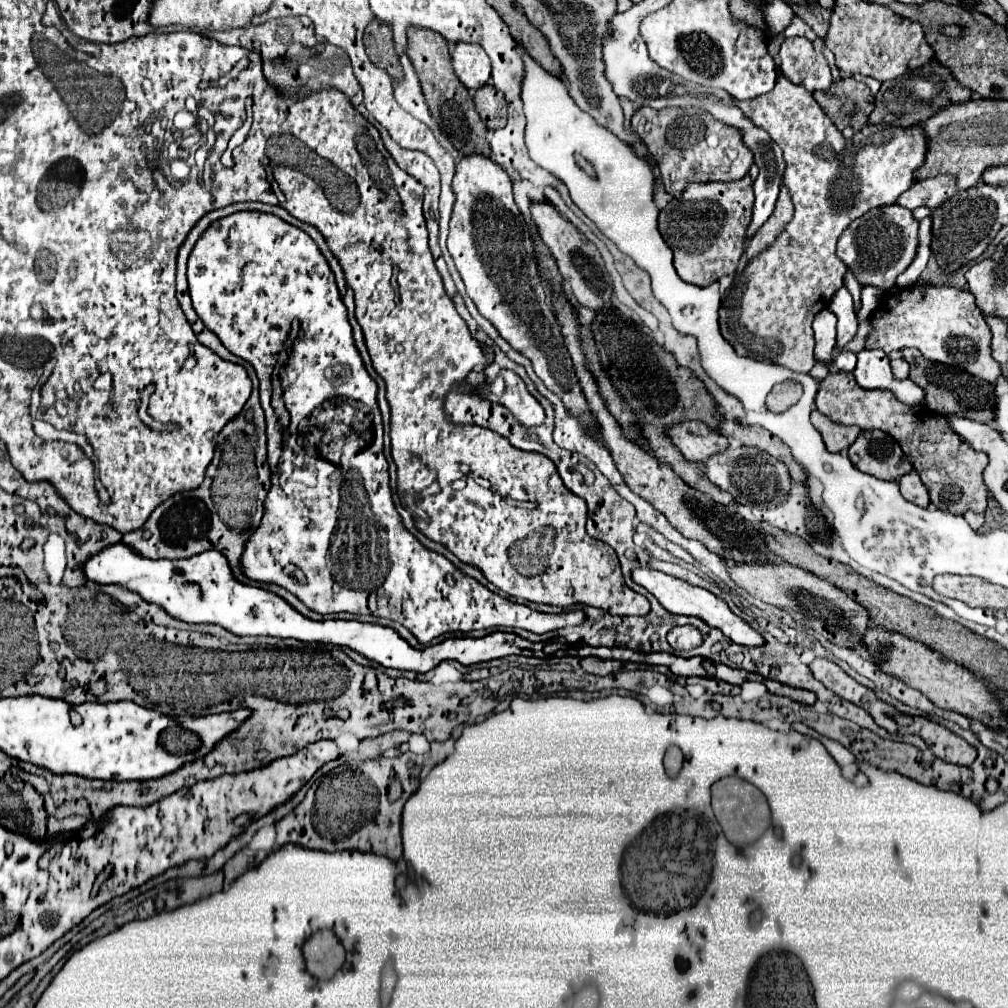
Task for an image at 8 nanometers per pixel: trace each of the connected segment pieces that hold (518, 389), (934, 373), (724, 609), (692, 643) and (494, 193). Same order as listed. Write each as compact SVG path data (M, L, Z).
M501 369L498 374L505 381L505 390L499 399L499 403L505 405L507 409L511 409L511 413L523 425L539 425L539 421L543 421L543 417L545 417L543 407L529 393L523 379L507 369Z
M903 349L903 359L911 365L911 375L909 379L919 385L925 391L925 401L927 407L935 413L943 415L957 415L957 417L967 417L979 423L989 423L995 417L995 385L987 383L979 377L969 375L967 371L943 363L933 363L921 357L917 349Z
M637 567L631 571L631 579L645 587L651 595L657 597L657 601L673 615L687 615L687 617L699 617L701 621L705 621L707 625L715 627L715 629L721 629L723 635L727 635L733 643L737 645L743 645L743 647L761 647L765 645L765 639L761 633L757 633L749 623L745 623L741 617L737 617L723 599L715 597L711 591L703 589L703 587L695 587L695 585L689 585L687 581L683 579L677 579L673 575L667 575L667 573L661 573L661 571L655 571L655 569L649 569L649 567Z
M675 627L669 631L667 635L669 639L669 645L673 649L693 649L699 645L701 641L701 633L695 629L695 627Z
M471 155L471 157L461 159L461 163L457 165L457 173L453 179L453 191L455 191L457 201L453 207L451 221L449 221L447 249L455 261L457 271L461 273L467 295L471 297L471 301L475 303L479 313L493 323L493 327L499 331L499 335L509 345L519 349L519 353L523 353L533 363L537 377L547 385L547 389L551 389L563 401L565 411L571 417L577 417L581 427L589 435L597 437L599 435L597 419L587 405L587 399L583 395L583 389L581 389L579 379L573 369L571 355L565 349L559 319L549 309L547 291L541 285L541 277L537 273L537 263L533 259L531 229L529 229L529 223L525 221L523 213L519 211L519 207L513 201L513 183L511 183L509 175L499 165L495 165L491 159L487 159L483 155Z

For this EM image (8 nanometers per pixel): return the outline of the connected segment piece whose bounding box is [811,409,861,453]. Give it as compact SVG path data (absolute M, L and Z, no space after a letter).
M813 409L813 413L811 413L811 423L821 433L825 447L831 453L839 453L839 451L847 449L857 439L857 435L861 433L861 427L857 427L857 425L845 427L845 425L833 423L829 417L825 417L817 409Z

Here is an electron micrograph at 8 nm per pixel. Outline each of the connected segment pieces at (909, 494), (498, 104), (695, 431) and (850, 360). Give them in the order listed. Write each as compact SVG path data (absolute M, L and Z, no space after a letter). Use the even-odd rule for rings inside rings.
M911 471L911 473L903 475L903 477L899 479L899 485L901 485L901 495L903 495L907 501L911 501L911 503L915 503L915 505L919 505L919 507L929 507L929 503L931 503L931 501L929 501L929 493L927 493L925 485L921 483L917 471Z
M485 85L475 93L473 101L487 129L501 129L507 125L507 101L499 89Z
M701 421L677 423L667 429L667 435L687 461L707 461L713 453L727 449L727 439Z
M853 351L837 353L835 359L833 359L833 365L835 365L835 369L839 369L839 371L853 371L853 369L855 369L855 363L857 363L857 355L855 355Z

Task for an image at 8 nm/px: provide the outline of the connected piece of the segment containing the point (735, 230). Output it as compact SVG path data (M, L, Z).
M751 177L733 183L691 183L679 199L671 199L659 213L659 231L673 251L677 275L693 285L707 287L723 275L733 275L745 251L743 231L751 219Z

